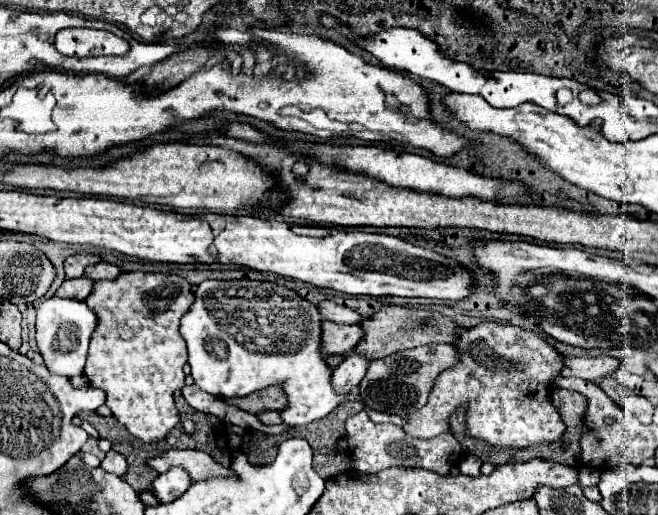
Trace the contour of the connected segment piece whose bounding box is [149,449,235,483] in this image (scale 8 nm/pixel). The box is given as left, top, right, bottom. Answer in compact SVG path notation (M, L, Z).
M173 449L169 453L163 453L161 457L149 459L149 465L153 469L157 469L159 473L169 471L171 467L183 467L189 473L193 483L209 481L213 477L233 477L235 475L231 469L225 469L225 467L217 465L203 451L177 451L177 449Z

